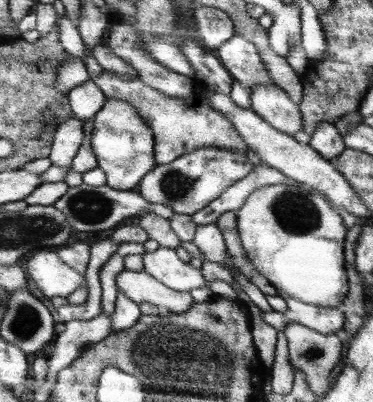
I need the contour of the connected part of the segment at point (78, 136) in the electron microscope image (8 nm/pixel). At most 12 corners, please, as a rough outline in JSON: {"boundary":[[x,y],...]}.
{"boundary":[[72,116],[56,128],[48,156],[52,165],[71,166],[85,141]]}

